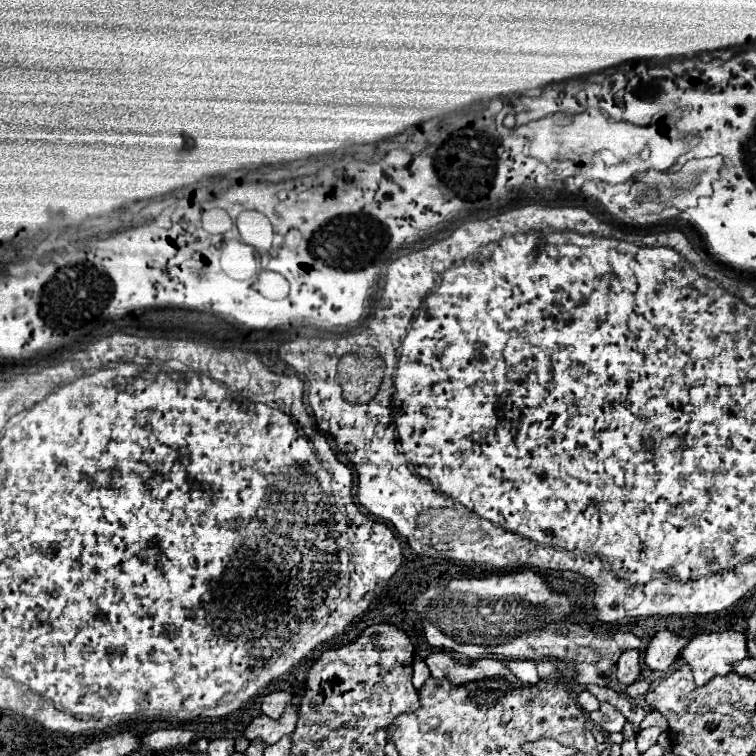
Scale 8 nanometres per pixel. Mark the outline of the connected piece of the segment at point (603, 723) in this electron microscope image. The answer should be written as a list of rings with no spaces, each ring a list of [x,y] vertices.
[[[607,702],[601,703],[600,709],[597,711],[595,716],[594,712],[591,712],[590,719],[594,721],[594,724],[596,724],[598,728],[602,728],[602,730],[608,732],[608,734],[621,732],[623,730],[626,719],[614,706]]]

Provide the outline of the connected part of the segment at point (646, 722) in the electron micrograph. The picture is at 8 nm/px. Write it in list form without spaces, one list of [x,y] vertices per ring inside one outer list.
[[[654,710],[646,714],[646,718],[642,720],[642,724],[640,724],[640,726],[642,726],[642,728],[648,728],[648,726],[658,726],[658,728],[662,728],[662,730],[668,730],[668,722],[662,718],[662,714],[656,714]]]

